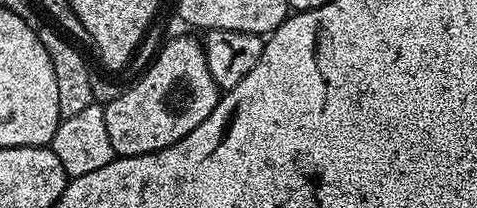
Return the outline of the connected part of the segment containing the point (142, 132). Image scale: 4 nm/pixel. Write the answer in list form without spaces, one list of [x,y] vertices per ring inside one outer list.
[[[186,35],[168,40],[163,45],[162,52],[155,57],[154,64],[147,69],[146,76],[139,83],[132,84],[123,95],[116,96],[110,104],[105,104],[104,121],[108,125],[108,137],[112,141],[115,156],[147,155],[180,141],[188,133],[192,133],[192,129],[196,129],[196,125],[200,125],[200,121],[204,121],[208,113],[212,113],[219,98],[220,88],[208,69],[205,46]]]

